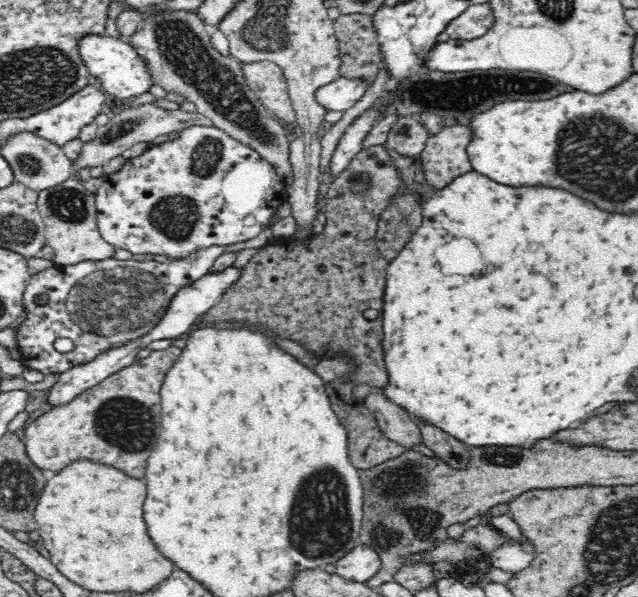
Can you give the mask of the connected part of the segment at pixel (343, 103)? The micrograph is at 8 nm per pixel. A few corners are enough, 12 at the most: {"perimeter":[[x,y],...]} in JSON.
{"perimeter":[[345,78],[317,88],[325,110],[344,112],[364,94],[363,81]]}

